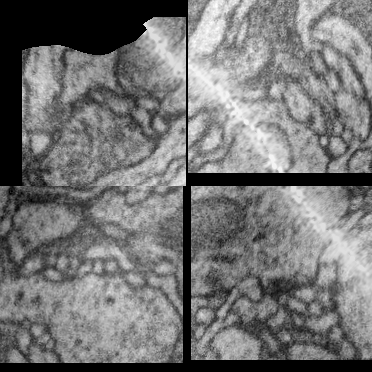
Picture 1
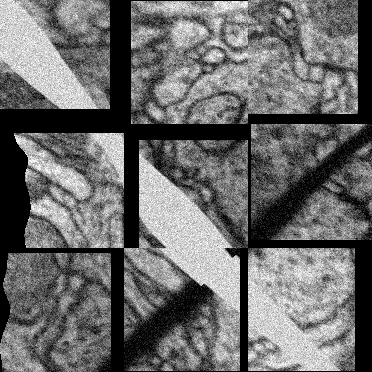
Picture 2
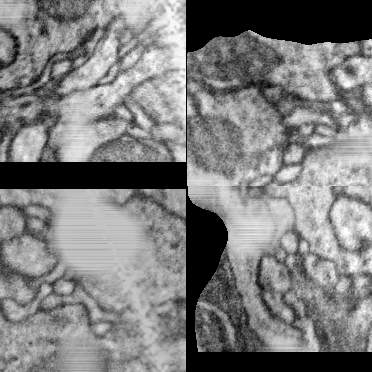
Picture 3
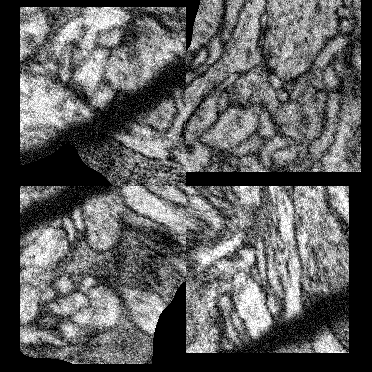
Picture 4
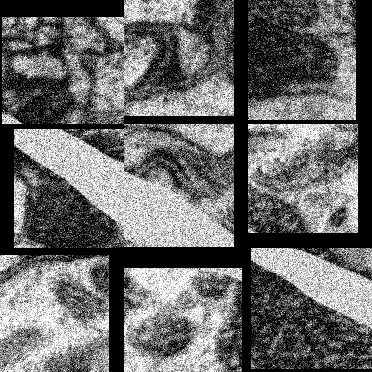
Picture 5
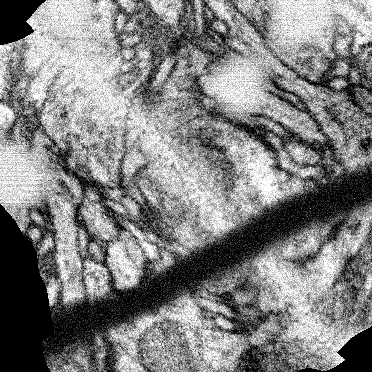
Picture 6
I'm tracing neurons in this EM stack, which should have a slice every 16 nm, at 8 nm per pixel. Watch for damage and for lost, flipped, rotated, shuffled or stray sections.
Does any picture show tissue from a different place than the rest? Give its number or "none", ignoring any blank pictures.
5

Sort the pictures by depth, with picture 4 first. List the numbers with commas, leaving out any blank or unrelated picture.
4, 2, 6, 1, 3

